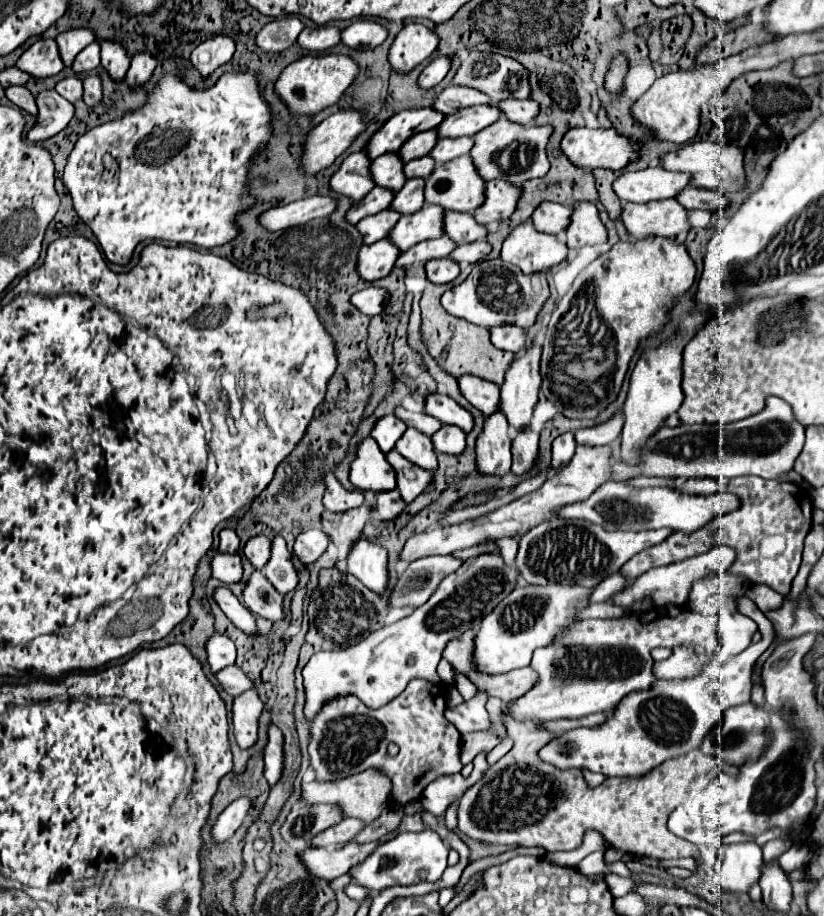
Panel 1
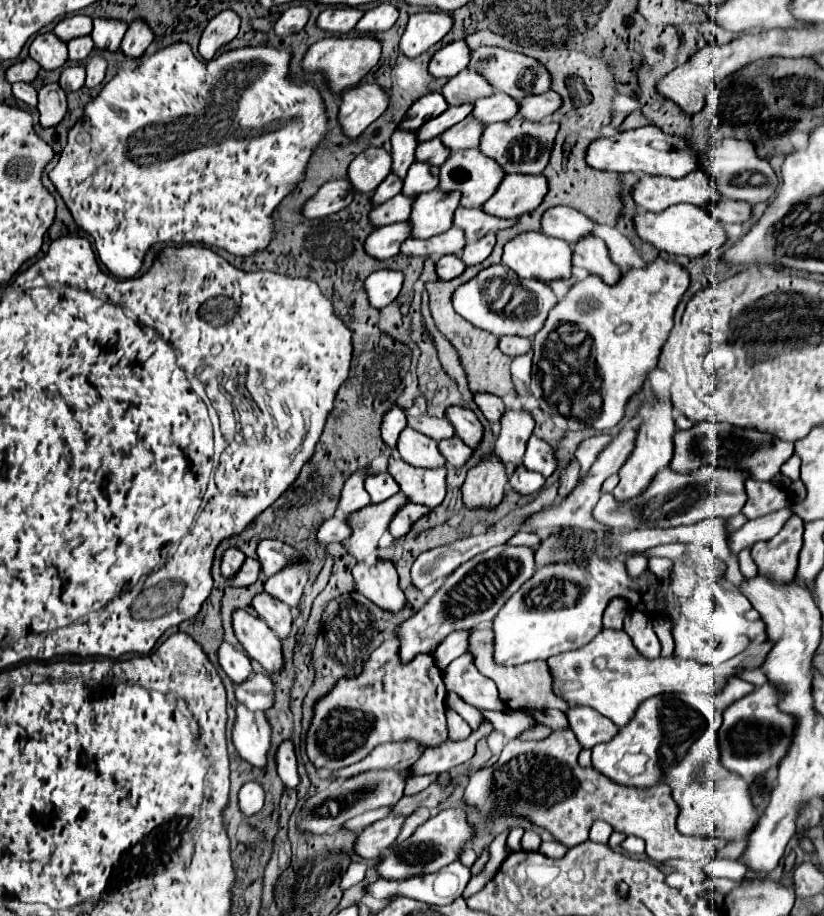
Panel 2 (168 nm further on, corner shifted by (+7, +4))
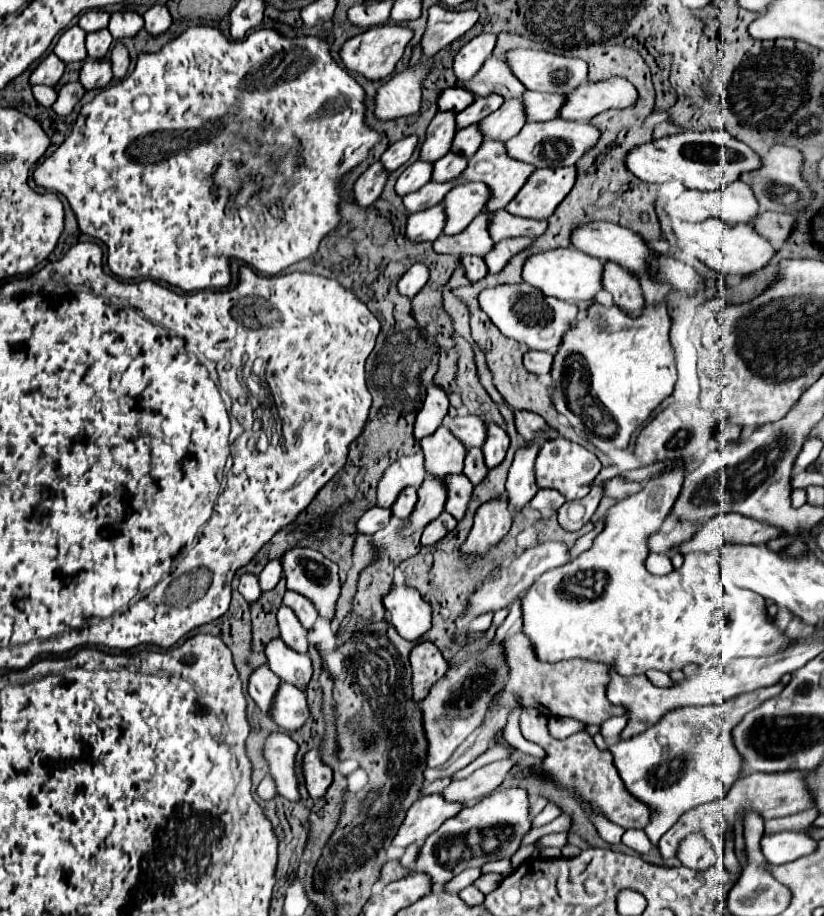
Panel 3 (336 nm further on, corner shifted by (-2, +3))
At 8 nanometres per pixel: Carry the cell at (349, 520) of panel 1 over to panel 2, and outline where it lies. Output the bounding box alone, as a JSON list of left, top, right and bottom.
[344,492,408,562]

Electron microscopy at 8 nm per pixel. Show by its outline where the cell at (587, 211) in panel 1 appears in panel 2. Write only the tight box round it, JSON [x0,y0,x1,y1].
[574,236,622,286]

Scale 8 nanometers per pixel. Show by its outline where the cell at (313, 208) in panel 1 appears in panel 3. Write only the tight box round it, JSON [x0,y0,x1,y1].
[353,163,387,207]

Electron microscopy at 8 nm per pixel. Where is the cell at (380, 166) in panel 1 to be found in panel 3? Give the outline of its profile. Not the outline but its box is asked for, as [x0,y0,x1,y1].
[419,113,455,161]

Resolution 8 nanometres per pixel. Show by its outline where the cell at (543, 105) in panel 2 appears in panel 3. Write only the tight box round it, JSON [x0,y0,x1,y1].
[559,77,637,121]

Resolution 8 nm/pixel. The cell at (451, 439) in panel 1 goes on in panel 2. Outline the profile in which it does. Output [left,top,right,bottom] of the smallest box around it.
[440,436,472,468]

